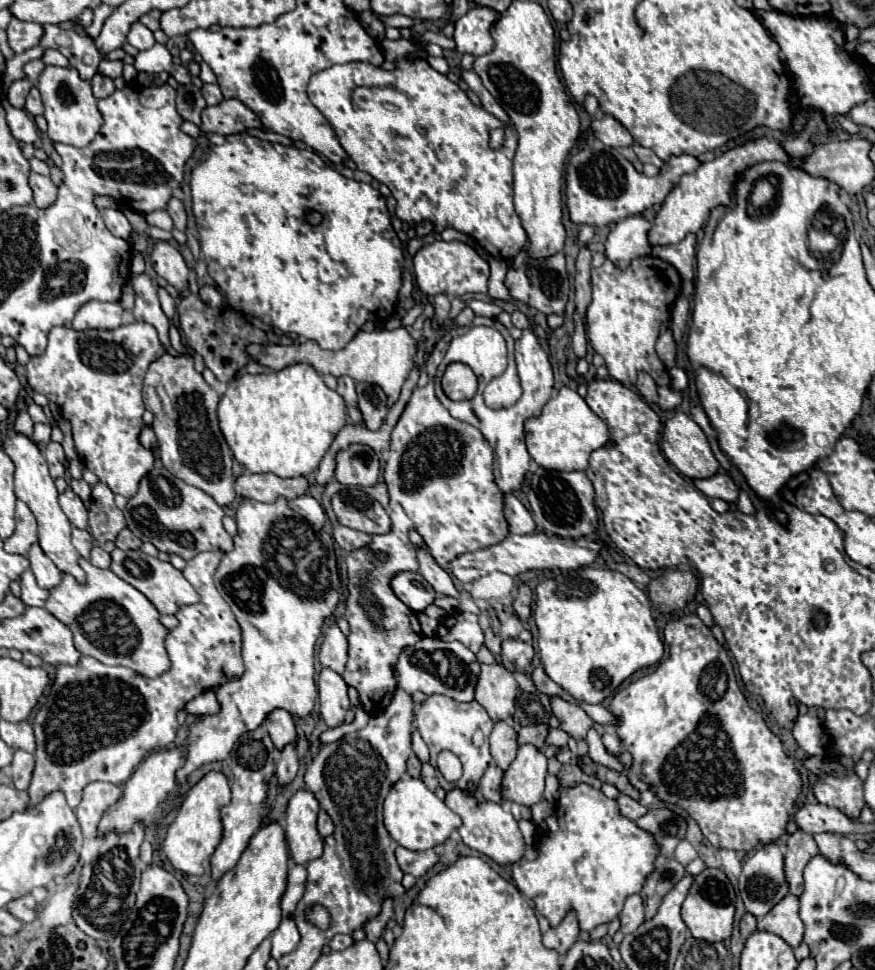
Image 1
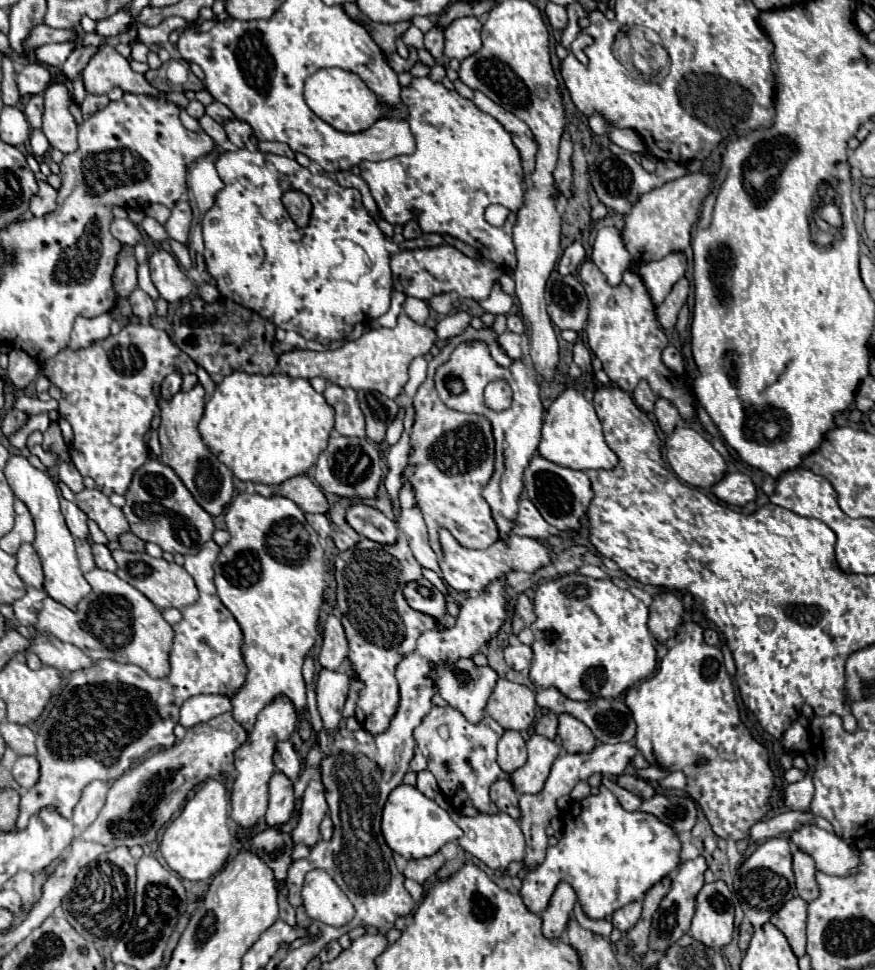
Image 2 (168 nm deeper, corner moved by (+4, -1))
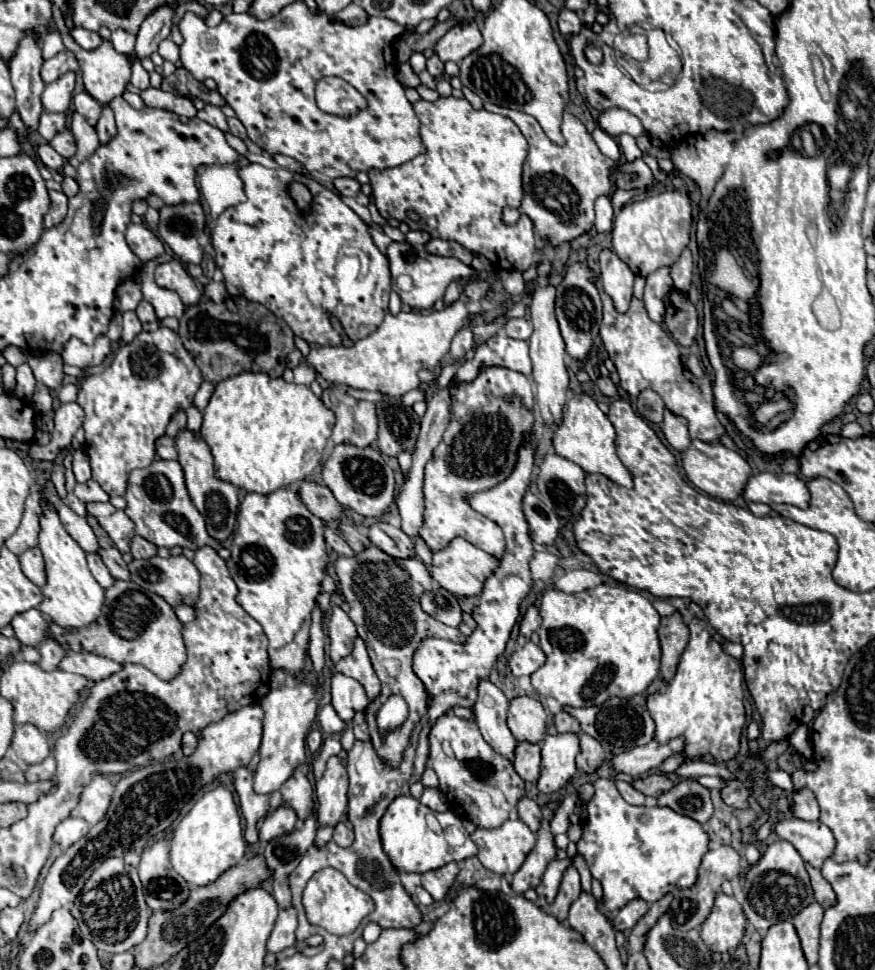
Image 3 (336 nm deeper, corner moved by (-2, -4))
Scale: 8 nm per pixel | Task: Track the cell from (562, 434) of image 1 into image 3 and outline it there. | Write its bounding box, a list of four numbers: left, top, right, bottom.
[552,394,632,488]

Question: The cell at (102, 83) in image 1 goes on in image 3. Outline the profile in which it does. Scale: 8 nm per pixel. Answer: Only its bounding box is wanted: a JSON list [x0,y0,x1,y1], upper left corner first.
[96,104,116,142]

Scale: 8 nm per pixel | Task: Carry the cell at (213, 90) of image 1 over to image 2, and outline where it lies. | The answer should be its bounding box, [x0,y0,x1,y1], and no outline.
[206,101,234,123]

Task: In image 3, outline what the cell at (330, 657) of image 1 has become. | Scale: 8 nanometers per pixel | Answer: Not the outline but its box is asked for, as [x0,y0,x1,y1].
[328,608,358,664]

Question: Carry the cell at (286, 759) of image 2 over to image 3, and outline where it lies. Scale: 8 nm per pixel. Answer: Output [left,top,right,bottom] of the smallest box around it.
[280,768,314,820]

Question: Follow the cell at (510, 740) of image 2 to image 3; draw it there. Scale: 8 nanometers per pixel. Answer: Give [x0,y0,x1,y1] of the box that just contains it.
[512,742,540,782]

